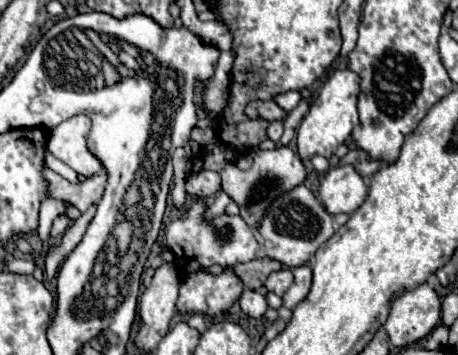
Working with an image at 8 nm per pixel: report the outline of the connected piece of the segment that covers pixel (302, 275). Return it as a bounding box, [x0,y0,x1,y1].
[282,264,312,308]

